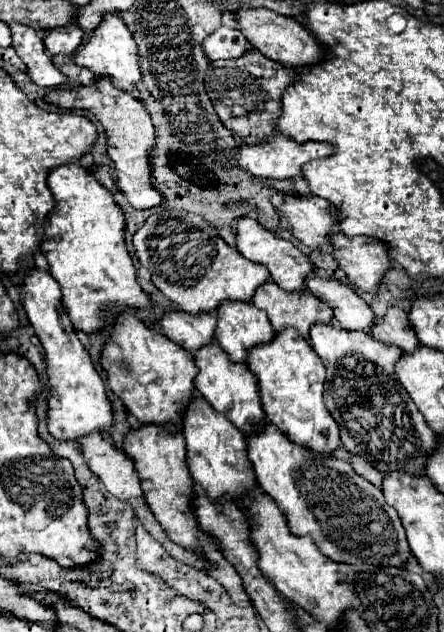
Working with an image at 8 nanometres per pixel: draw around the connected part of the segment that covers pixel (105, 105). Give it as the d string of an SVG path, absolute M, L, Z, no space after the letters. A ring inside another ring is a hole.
M98 78L94 86L82 86L76 90L56 88L50 90L44 98L46 102L58 104L60 108L88 108L100 120L108 134L108 156L114 162L116 184L134 208L146 210L164 204L164 198L160 198L160 190L152 186L152 158L148 158L148 154L152 154L152 146L156 144L156 134L152 118L148 110L144 110L144 104L140 100L132 98L128 92L116 90L116 86L108 82L108 78Z

